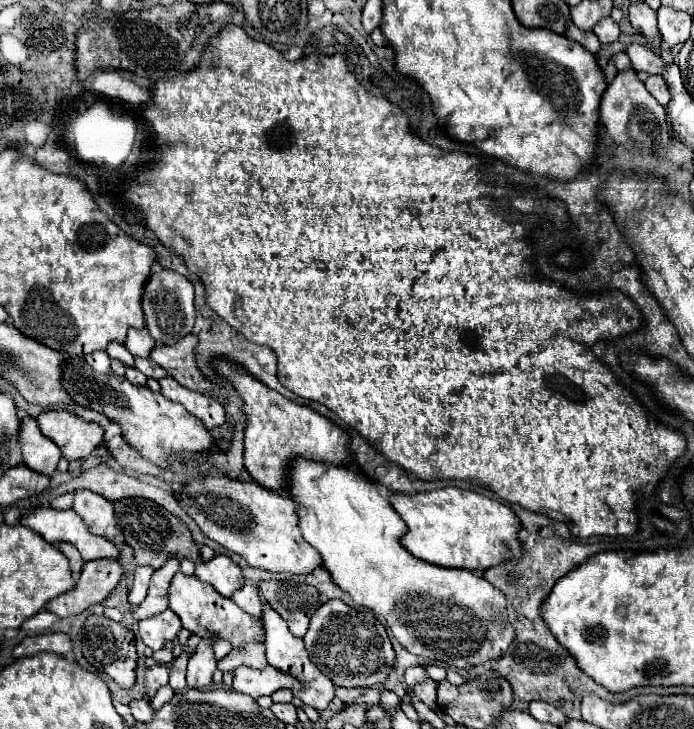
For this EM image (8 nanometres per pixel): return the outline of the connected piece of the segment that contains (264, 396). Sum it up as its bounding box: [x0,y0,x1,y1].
[210,356,352,492]

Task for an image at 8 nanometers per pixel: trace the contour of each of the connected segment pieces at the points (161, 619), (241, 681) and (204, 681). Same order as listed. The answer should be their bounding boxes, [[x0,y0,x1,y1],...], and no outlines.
[[140,608,182,650],[232,666,298,700],[186,638,216,688]]

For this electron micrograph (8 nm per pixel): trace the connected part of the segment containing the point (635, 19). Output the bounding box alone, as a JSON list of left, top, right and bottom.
[628,2,660,48]

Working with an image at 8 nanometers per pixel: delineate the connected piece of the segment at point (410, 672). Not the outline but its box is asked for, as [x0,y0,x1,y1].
[404,666,428,688]

